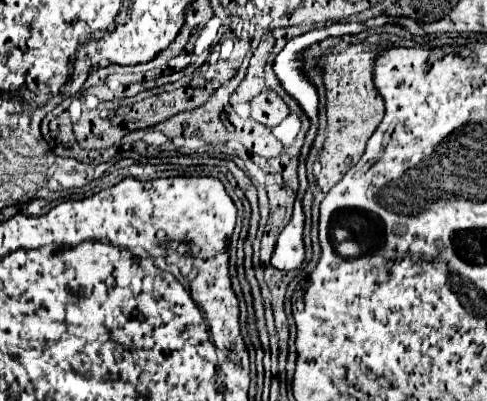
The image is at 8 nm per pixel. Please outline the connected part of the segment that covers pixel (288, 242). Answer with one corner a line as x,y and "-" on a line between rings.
297,198
293,218
281,232
271,264
279,270
295,270
303,264
305,258
305,244
303,244
303,224
305,224
305,214
303,214
303,198

